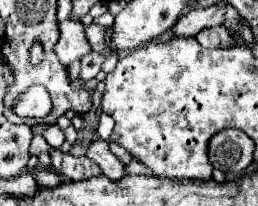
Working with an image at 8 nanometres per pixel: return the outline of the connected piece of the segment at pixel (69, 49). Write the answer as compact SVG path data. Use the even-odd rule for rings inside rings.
M65 20L61 22L59 28L61 28L61 38L53 50L59 62L69 66L73 60L81 60L85 52L91 50L91 46L85 36L85 26L79 20Z

